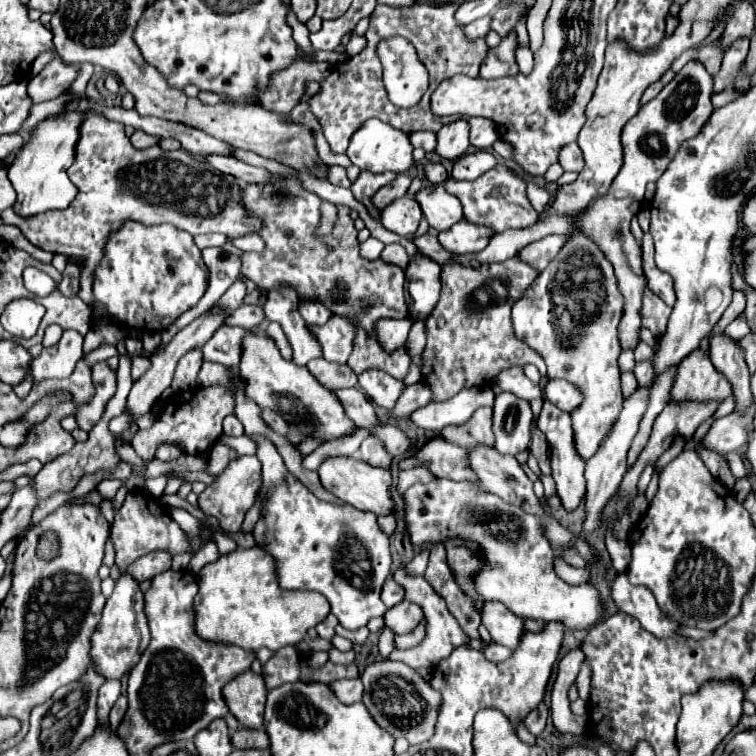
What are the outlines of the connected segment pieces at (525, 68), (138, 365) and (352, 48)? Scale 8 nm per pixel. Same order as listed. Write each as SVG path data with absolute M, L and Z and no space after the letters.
M524 44L524 46L518 46L516 48L516 62L520 66L520 70L524 74L528 74L532 70L532 52L530 52L530 44Z
M134 356L132 358L132 380L138 380L146 370L148 370L150 360L142 358L142 356Z
M354 34L354 36L350 38L350 42L346 44L346 54L348 54L348 56L354 56L354 54L360 54L364 48L366 48L366 38Z

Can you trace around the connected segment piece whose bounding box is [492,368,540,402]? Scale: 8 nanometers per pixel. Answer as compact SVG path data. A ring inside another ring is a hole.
M522 368L502 372L500 378L494 380L492 390L494 390L496 394L500 394L500 392L512 392L512 394L516 394L518 398L528 400L528 402L540 398L540 386L532 384L532 382L524 376Z

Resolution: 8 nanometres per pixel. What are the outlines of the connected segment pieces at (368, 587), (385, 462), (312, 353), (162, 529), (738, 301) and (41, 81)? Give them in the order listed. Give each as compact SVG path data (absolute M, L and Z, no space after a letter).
M252 436L258 444L262 462L262 488L266 504L254 526L254 538L260 548L276 558L278 582L286 590L314 590L326 596L332 614L348 630L358 630L370 618L384 616L386 606L380 600L380 588L390 576L388 536L376 524L374 514L362 514L350 506L330 506L318 500L296 476L292 476L274 442L264 436Z
M368 436L362 446L360 446L360 452L362 452L362 460L372 464L372 466L380 466L380 468L386 468L390 470L392 468L392 458L390 454L384 450L382 442L378 438L372 438Z
M282 286L268 292L264 302L264 312L268 322L278 322L288 336L294 356L292 362L298 366L306 366L308 360L320 358L322 350L318 350L318 342L310 338L310 330L306 330L306 322L298 312L298 292L290 286Z
M128 494L122 508L116 512L112 524L112 542L116 548L116 566L120 570L126 570L142 554L154 550L166 550L170 554L192 552L192 542L188 534L166 514L166 510L162 510L158 502L144 502L144 498L138 494Z
M735 291L733 293L733 299L731 304L725 310L721 319L715 324L710 336L720 334L725 328L734 321L738 316L740 316L746 306L746 296L744 292Z
M56 56L42 68L42 72L34 80L28 82L28 94L30 98L34 98L34 102L58 98L72 86L72 82L78 78L78 72L80 66L66 64L62 58Z

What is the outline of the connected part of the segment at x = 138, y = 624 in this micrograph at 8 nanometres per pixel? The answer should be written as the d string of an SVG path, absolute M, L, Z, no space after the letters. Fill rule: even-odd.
M122 572L120 578L116 580L112 596L106 600L98 628L92 634L90 656L94 658L98 672L102 672L106 680L112 678L120 680L128 670L132 670L138 664L148 644L150 644L150 628L148 618L144 614L144 594L132 576Z

